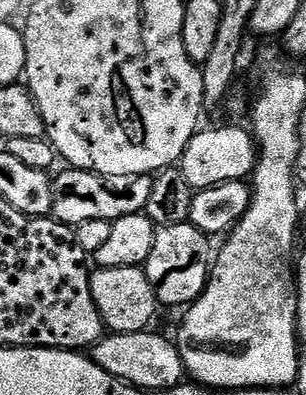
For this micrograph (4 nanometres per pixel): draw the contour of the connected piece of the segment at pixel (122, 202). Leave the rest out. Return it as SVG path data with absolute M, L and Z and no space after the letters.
M63 169L63 174L53 175L51 215L65 226L75 227L88 220L115 222L124 216L145 211L148 196L152 196L154 178L148 174L140 176L104 176L91 170Z

